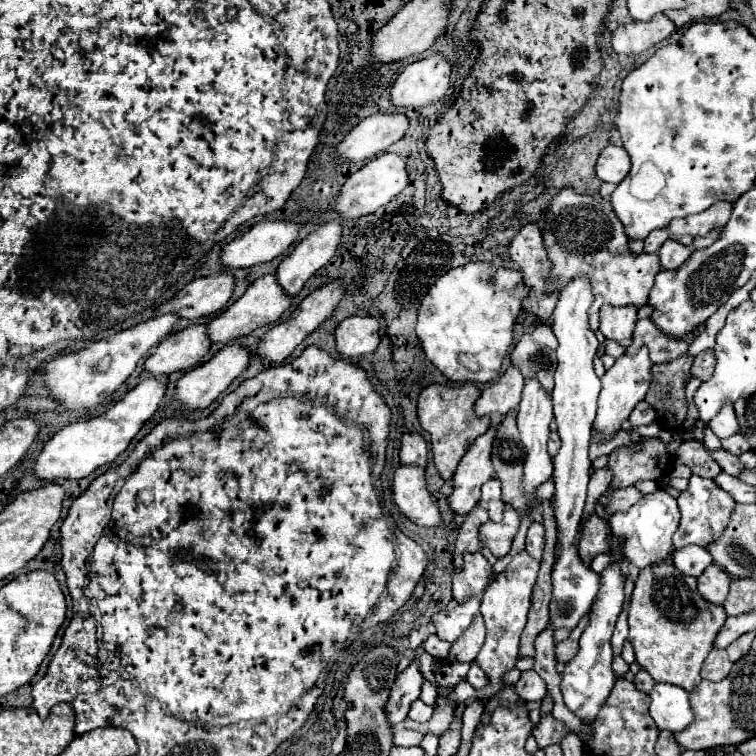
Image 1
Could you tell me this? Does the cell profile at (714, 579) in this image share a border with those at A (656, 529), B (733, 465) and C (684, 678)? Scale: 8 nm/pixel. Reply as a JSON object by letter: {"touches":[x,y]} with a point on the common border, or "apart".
{"A":"apart","B":"apart","C":{"touches":[703,596]}}

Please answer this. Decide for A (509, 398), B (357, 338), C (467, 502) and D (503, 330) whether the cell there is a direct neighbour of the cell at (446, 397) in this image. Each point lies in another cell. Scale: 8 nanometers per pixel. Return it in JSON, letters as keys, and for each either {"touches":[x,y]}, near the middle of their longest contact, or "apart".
{"A":{"touches":[475,410]},"B":"apart","C":{"touches":[469,447]},"D":{"touches":[463,384]}}

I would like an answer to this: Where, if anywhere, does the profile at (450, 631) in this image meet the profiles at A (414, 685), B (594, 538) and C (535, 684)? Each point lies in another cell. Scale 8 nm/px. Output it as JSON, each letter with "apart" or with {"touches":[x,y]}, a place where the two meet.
{"A":"apart","B":"apart","C":"apart"}

